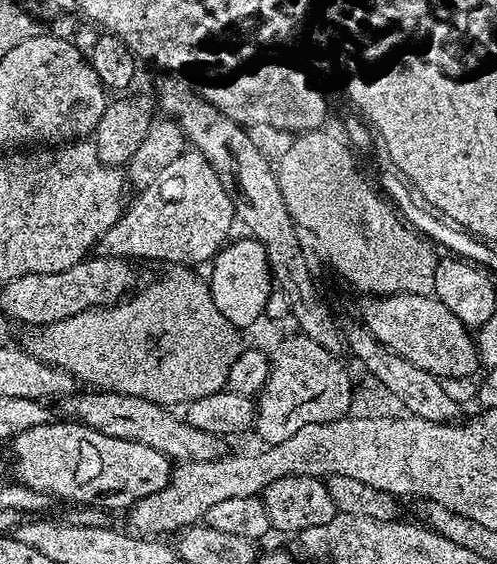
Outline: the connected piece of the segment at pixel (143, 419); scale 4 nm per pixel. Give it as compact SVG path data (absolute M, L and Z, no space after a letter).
M83 392L67 398L59 399L58 406L65 419L88 426L92 430L102 432L106 436L114 436L118 440L134 440L134 444L144 444L146 448L154 448L169 460L177 463L214 462L225 457L225 439L214 436L210 432L202 432L202 428L194 428L189 422L176 418L171 409L159 406L138 396L110 394L107 392Z

